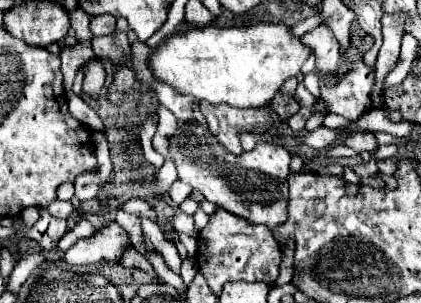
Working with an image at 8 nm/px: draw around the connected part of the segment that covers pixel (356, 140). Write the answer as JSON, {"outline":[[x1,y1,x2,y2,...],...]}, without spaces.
{"outline":[[353,132,345,138,345,144,355,148,357,152,375,152,379,148,379,144,371,132]]}

